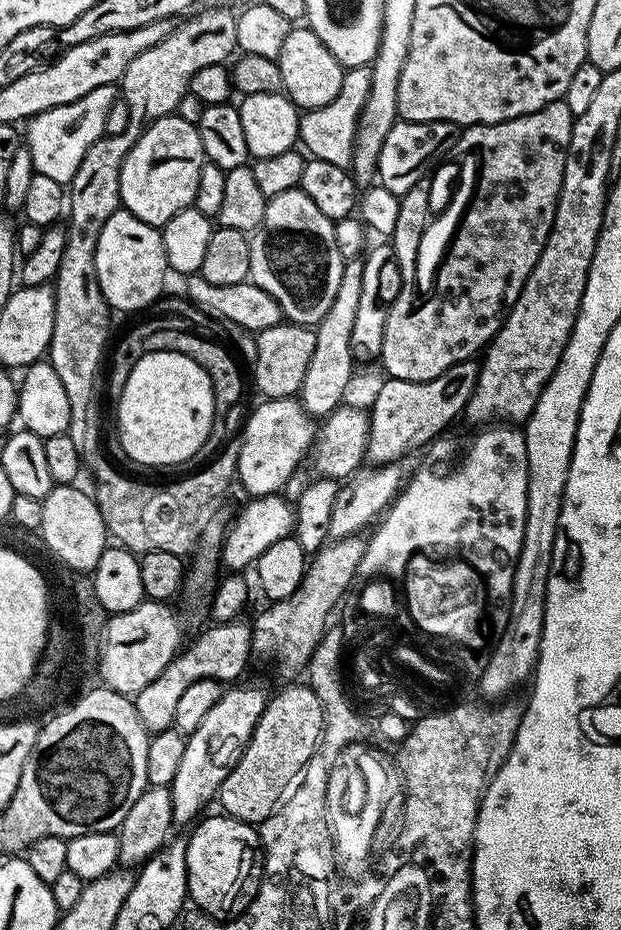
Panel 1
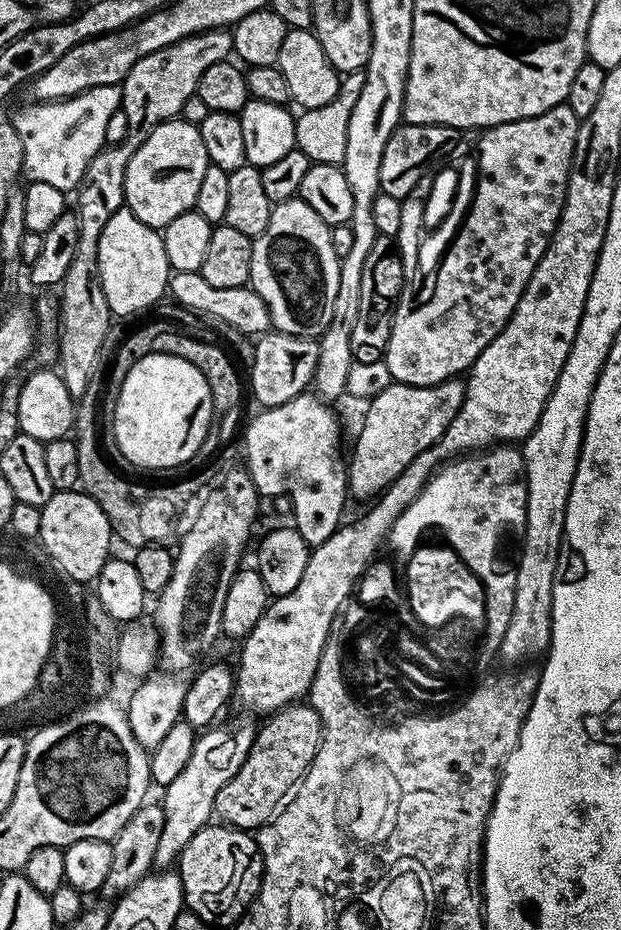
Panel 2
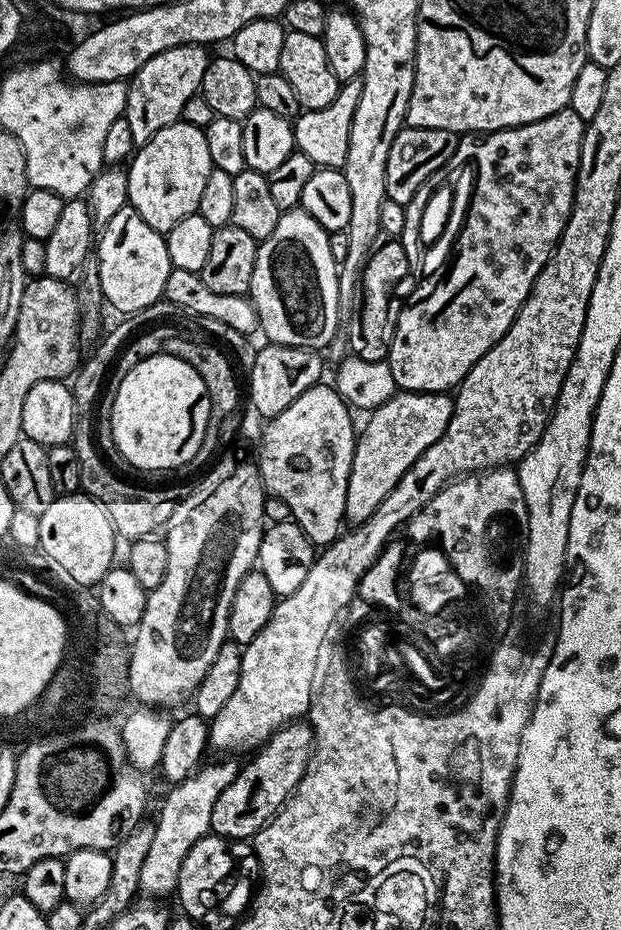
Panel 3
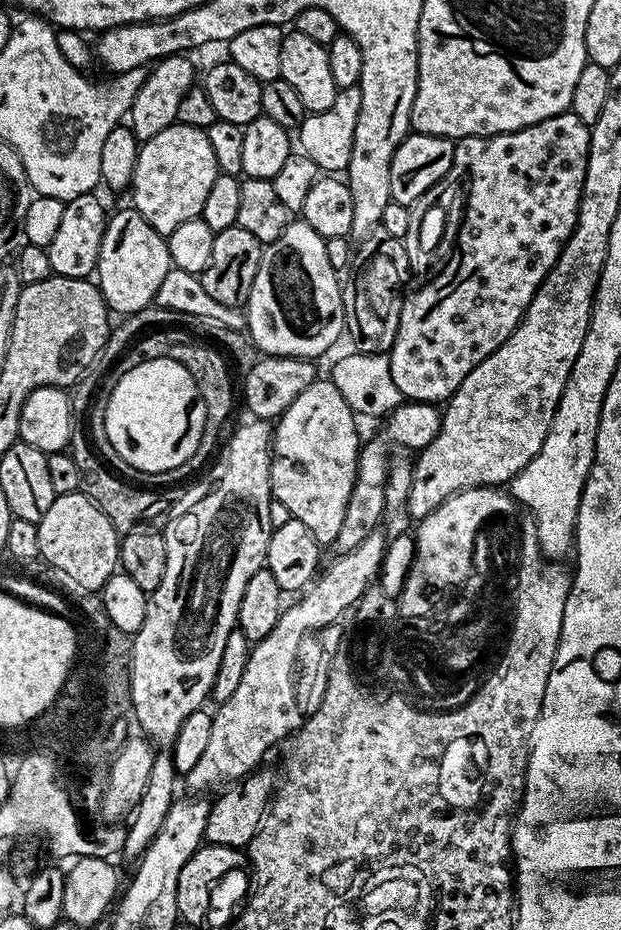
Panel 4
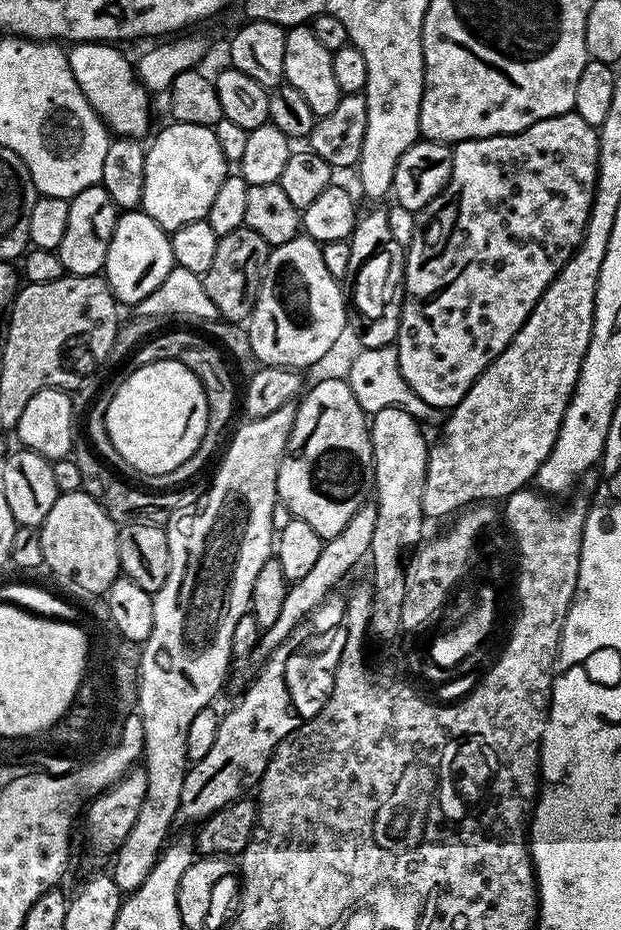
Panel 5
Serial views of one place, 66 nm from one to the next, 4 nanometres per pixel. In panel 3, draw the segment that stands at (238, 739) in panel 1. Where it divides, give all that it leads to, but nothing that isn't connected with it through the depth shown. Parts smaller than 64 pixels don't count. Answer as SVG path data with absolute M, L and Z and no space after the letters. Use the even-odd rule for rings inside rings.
M220 758L213 764L205 763L196 769L190 778L186 778L180 784L169 787L168 797L164 800L164 805L160 808L160 817L154 820L156 829L154 830L154 843L150 846L149 853L146 854L146 863L142 866L142 882L140 883L140 892L148 896L172 896L176 891L178 874L182 870L182 862L186 862L186 854L196 845L201 838L209 835L210 832L210 810L214 810L214 802L218 802L218 794L234 782L234 778L240 772L241 765L235 764L235 759Z

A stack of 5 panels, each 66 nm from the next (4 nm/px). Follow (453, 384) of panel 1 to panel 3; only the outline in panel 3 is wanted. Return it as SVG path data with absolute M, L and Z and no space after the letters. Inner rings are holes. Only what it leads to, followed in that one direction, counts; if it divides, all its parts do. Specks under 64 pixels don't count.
M397 391L382 406L371 409L364 428L359 429L356 449L350 466L350 482L346 486L344 518L349 525L364 524L378 506L398 486L402 474L414 466L414 462L438 438L444 436L452 417L454 400L448 392Z

